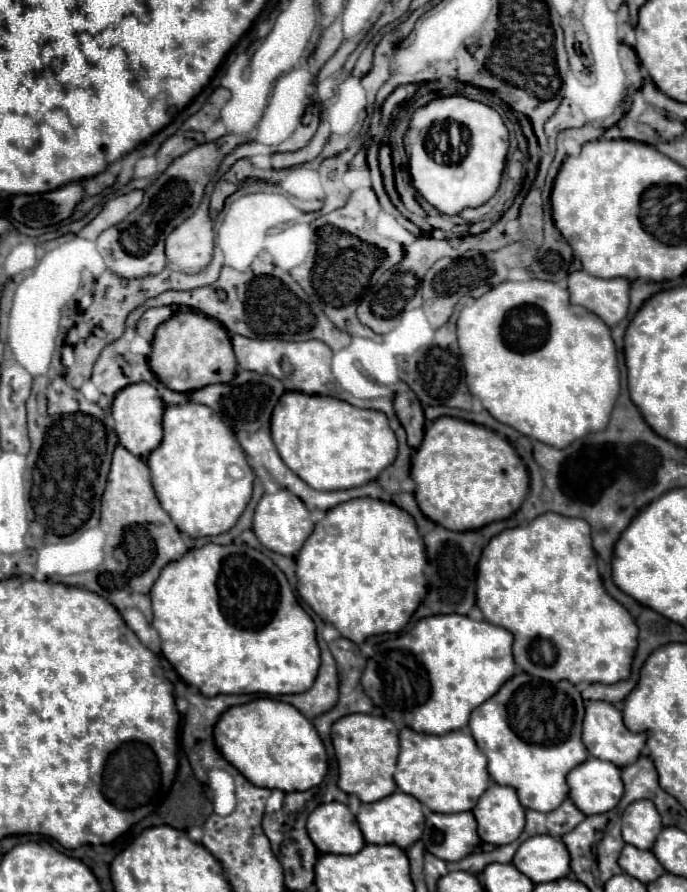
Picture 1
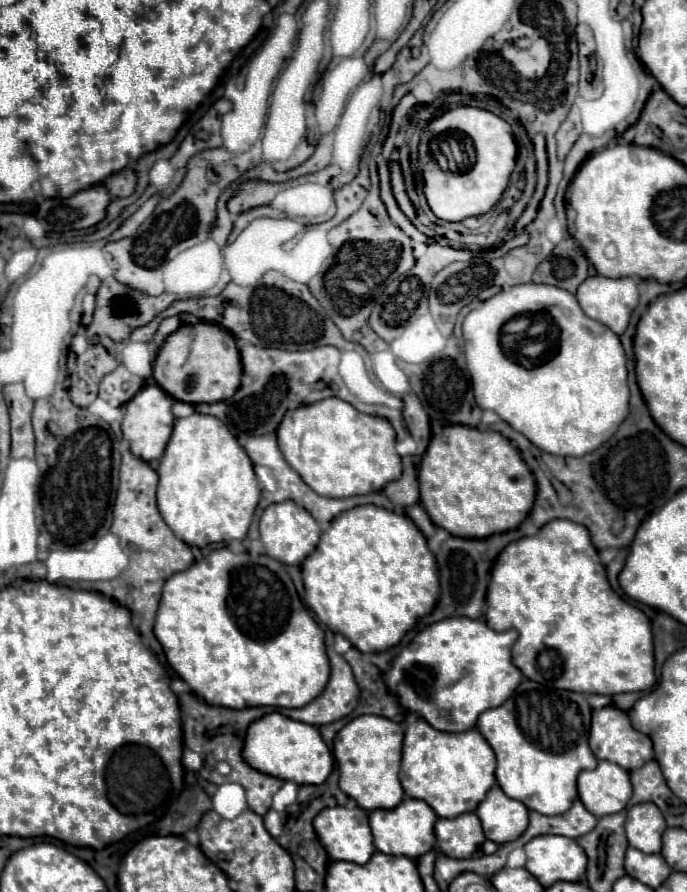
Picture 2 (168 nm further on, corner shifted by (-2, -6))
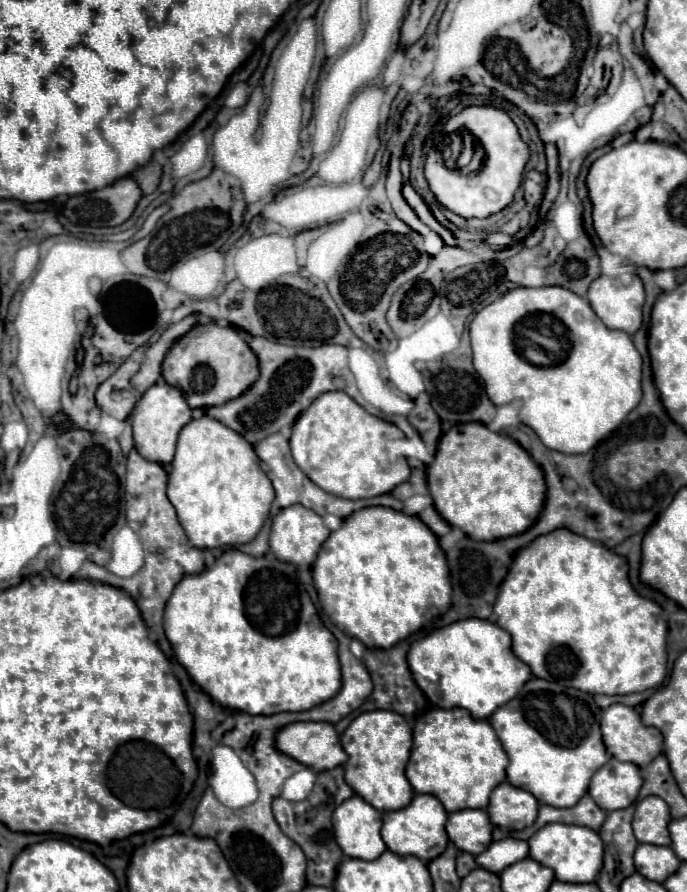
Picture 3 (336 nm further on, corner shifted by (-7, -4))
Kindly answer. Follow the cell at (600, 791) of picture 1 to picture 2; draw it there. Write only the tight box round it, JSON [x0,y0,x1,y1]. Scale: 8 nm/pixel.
[577,762,631,818]

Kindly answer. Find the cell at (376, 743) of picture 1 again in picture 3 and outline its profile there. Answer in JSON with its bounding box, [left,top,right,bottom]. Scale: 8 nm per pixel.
[342,710,414,812]

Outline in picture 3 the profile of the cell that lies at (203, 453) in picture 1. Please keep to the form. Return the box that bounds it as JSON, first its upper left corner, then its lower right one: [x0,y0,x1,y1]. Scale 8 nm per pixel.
[168,416,274,548]

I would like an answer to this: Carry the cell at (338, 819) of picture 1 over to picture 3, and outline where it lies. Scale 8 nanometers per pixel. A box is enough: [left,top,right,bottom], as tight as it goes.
[332,796,386,860]

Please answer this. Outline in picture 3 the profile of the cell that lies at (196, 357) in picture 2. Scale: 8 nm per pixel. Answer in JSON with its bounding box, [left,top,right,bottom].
[162,322,260,408]

